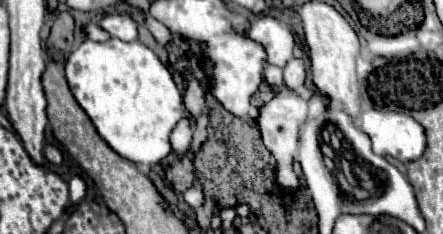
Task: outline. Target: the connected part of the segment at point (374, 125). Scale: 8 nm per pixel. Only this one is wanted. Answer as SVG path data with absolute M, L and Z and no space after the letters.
M370 109L364 111L360 115L360 127L364 133L368 133L368 137L372 139L372 151L378 155L390 155L402 163L412 163L416 159L420 159L420 155L424 155L426 151L426 131L424 127L412 119L410 115L392 111L392 109Z

